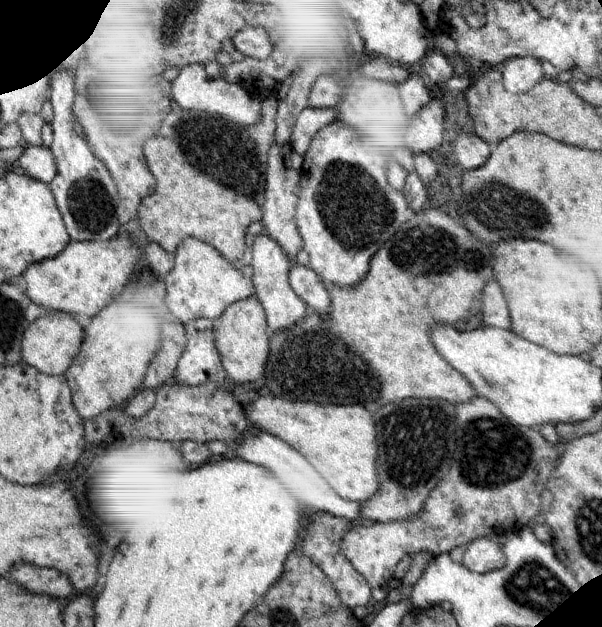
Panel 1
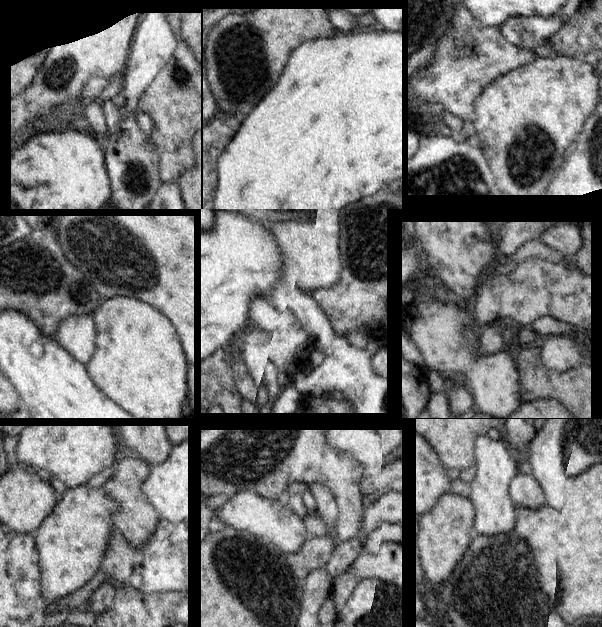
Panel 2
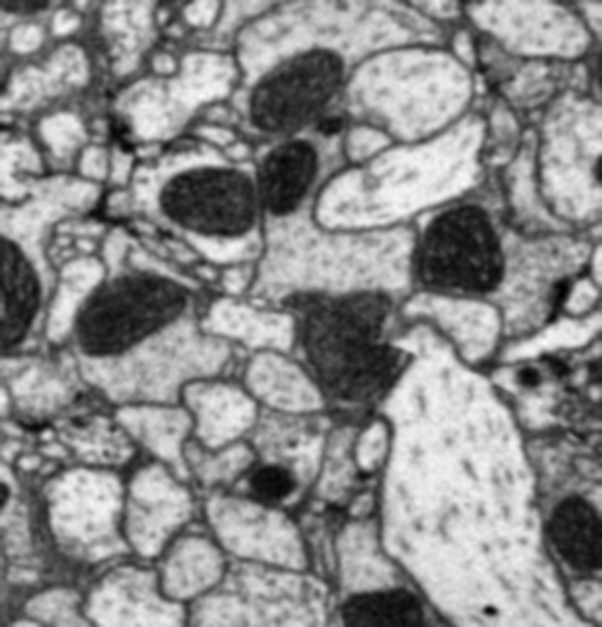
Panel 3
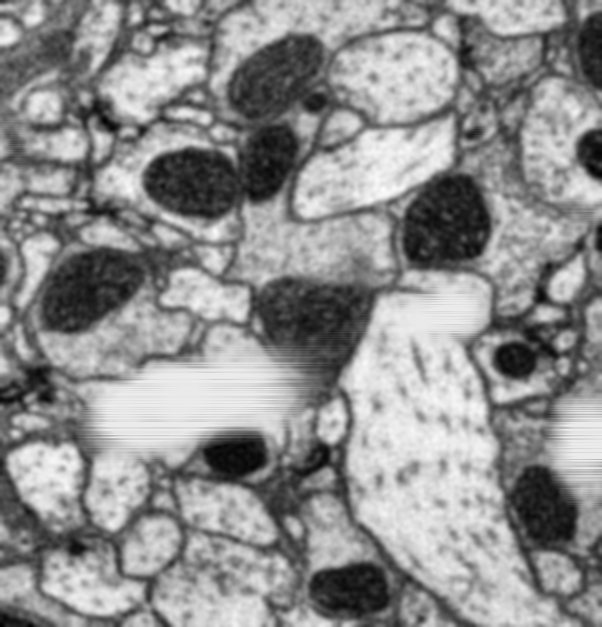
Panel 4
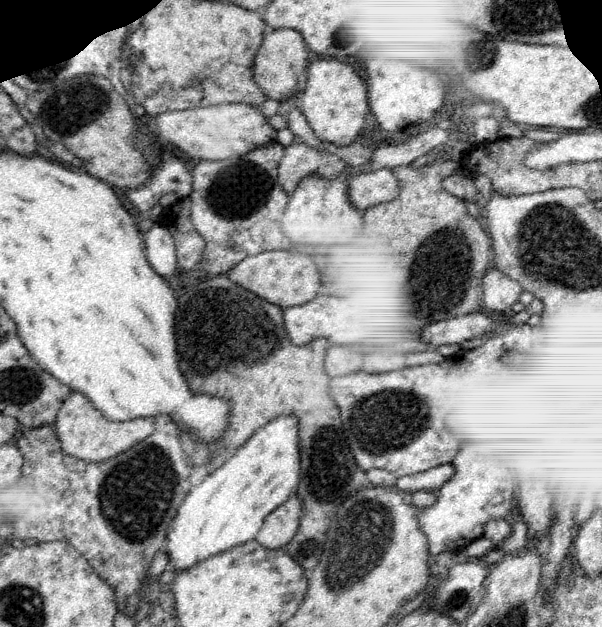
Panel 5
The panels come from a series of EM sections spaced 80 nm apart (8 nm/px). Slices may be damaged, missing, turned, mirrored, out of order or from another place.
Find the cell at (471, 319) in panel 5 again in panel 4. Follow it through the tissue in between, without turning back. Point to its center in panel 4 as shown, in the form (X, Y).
(102, 233)

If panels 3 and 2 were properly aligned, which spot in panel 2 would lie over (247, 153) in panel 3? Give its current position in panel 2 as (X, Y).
(34, 221)

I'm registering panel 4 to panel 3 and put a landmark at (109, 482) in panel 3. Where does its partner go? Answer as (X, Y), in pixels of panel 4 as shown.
(73, 455)

